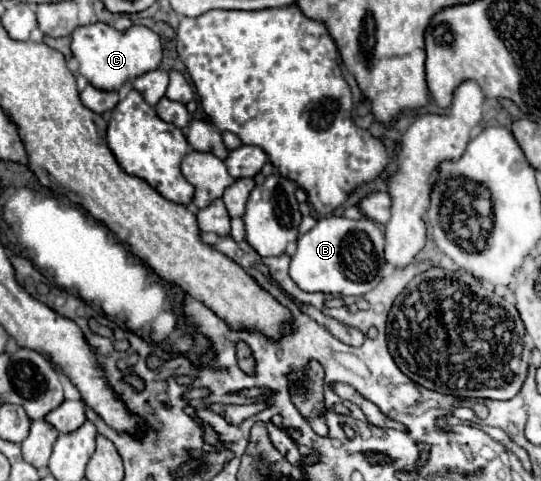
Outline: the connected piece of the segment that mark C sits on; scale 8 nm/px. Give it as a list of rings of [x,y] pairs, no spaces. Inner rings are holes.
[[[106,23],[82,25],[72,33],[72,55],[80,65],[80,75],[88,79],[96,89],[114,89],[118,91],[126,81],[132,81],[152,69],[162,61],[160,37],[142,25],[134,25],[126,31],[118,31]]]

